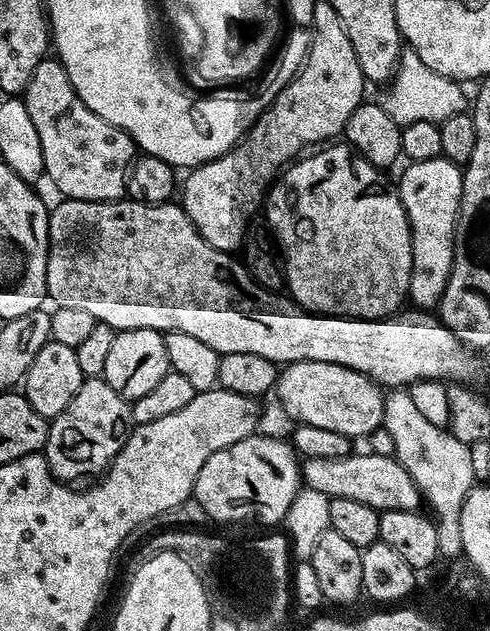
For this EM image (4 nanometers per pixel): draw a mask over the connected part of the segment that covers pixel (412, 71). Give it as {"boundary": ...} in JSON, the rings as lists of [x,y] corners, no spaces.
{"boundary":[[[408,47],[402,48],[401,58],[397,64],[397,70],[388,82],[389,94],[383,98],[383,104],[387,115],[395,119],[398,125],[404,127],[411,123],[423,123],[424,121],[436,121],[451,119],[451,115],[464,113],[467,109],[467,97],[458,82],[449,77],[439,75],[415,55],[415,51]]]}

